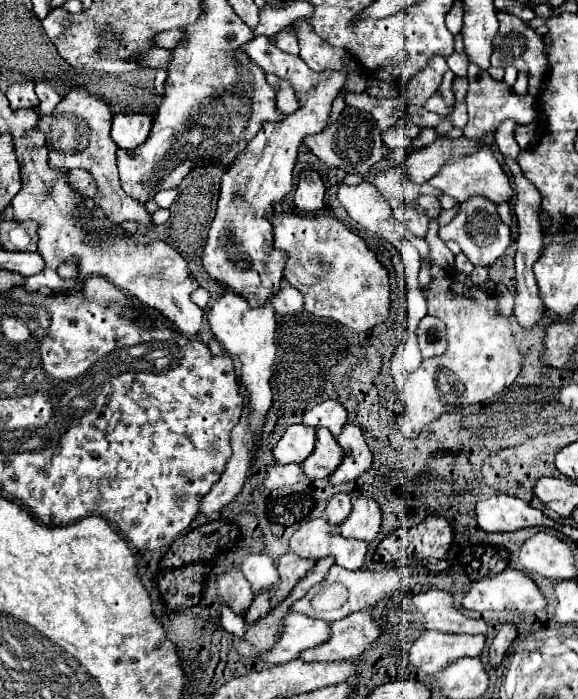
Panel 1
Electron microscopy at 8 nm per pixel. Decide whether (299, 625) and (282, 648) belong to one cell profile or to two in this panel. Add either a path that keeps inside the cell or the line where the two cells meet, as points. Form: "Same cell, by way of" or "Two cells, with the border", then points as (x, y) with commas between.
Same cell, by way of (293, 637)

